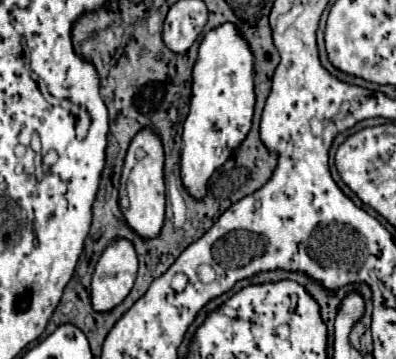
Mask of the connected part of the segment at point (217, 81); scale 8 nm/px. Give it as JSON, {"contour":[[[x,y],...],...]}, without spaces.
{"contour":[[[225,23],[203,37],[199,45],[199,57],[193,67],[193,99],[183,129],[185,145],[181,151],[181,179],[195,199],[205,195],[211,173],[221,167],[233,149],[247,137],[251,129],[253,107],[253,53],[235,27]]]}

